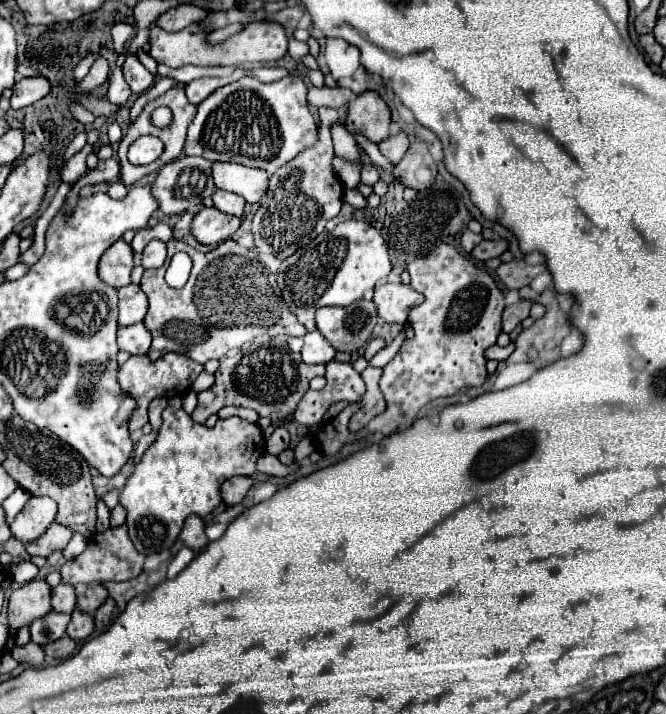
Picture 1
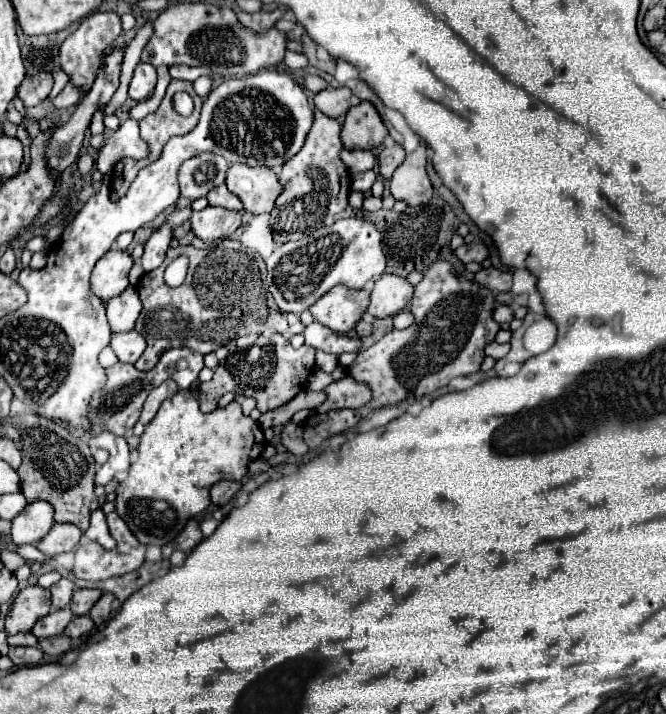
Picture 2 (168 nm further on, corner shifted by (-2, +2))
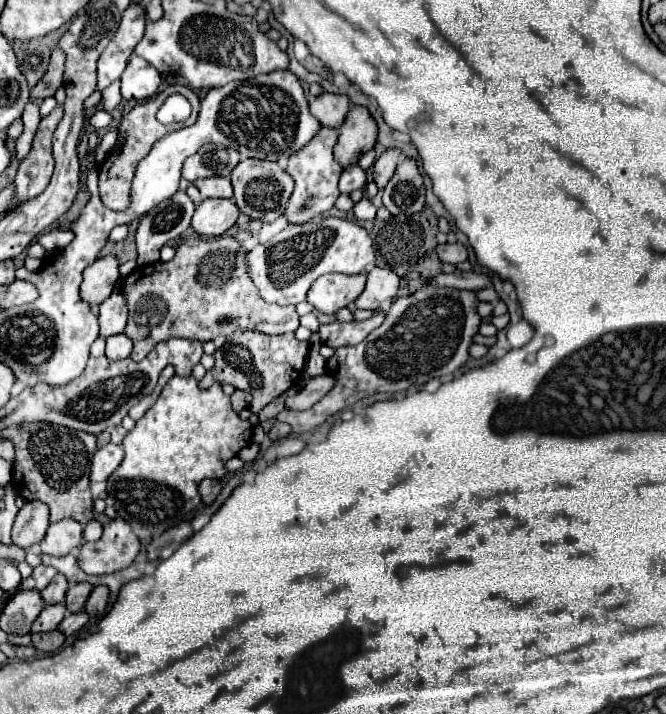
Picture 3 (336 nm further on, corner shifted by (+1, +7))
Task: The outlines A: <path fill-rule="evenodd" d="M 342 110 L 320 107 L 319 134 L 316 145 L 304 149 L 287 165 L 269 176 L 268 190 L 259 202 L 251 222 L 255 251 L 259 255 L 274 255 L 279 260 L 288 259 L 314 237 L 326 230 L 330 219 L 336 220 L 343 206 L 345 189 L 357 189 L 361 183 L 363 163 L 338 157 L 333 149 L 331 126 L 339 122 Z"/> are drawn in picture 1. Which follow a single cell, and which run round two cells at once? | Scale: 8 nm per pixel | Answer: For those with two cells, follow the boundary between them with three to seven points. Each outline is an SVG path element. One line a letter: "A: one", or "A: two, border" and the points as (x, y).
A: two, border (335, 154), (331, 158), (332, 172), (345, 188)

